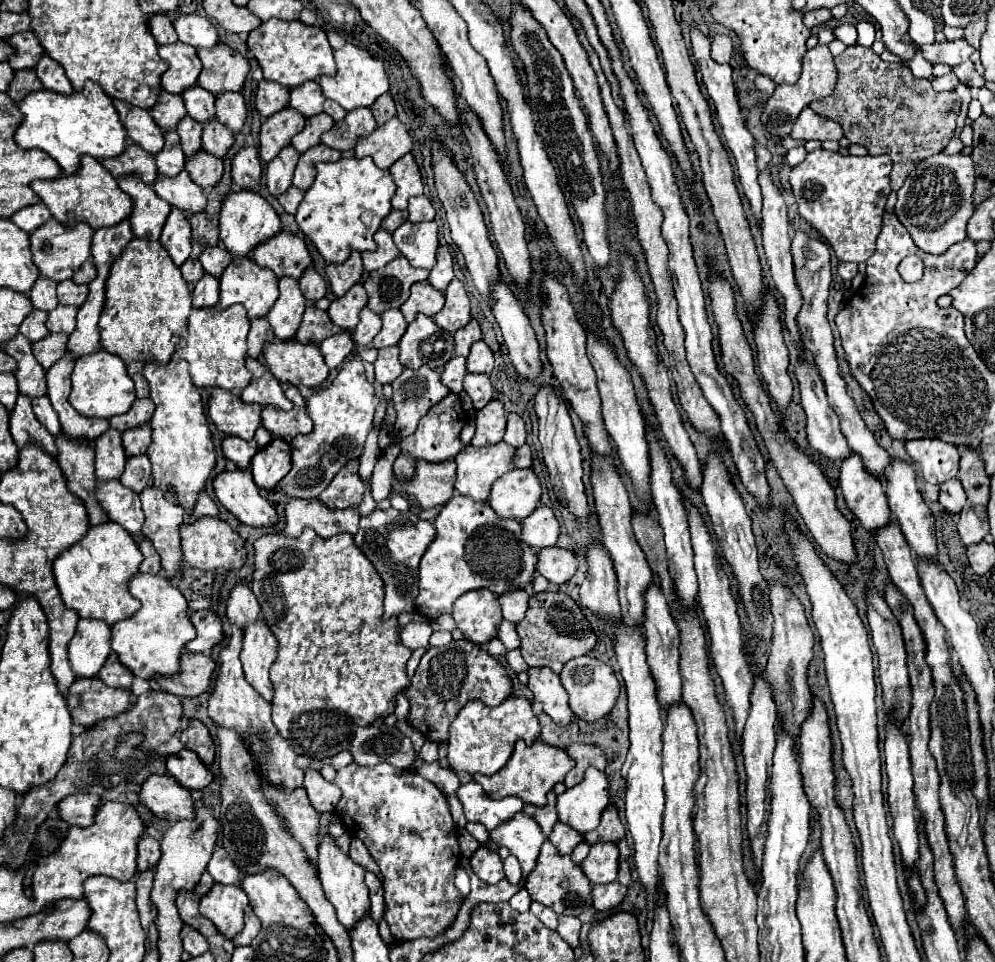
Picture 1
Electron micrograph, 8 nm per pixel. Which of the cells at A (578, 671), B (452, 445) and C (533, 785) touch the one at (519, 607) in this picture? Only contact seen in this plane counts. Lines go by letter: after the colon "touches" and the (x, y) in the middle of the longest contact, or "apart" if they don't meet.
A: apart
B: apart
C: apart

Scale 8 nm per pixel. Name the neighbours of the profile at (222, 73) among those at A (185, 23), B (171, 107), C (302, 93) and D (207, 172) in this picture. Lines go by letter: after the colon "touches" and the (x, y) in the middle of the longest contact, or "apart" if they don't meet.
A: touches (209, 48)
B: apart
C: apart
D: apart

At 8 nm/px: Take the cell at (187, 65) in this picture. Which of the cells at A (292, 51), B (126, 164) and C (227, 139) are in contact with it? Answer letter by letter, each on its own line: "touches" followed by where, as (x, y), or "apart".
A: apart
B: apart
C: apart

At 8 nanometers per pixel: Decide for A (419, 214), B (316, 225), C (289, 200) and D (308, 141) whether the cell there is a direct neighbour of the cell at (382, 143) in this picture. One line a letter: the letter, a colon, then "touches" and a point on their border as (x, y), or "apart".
A: apart
B: touches (373, 161)
C: apart
D: apart

